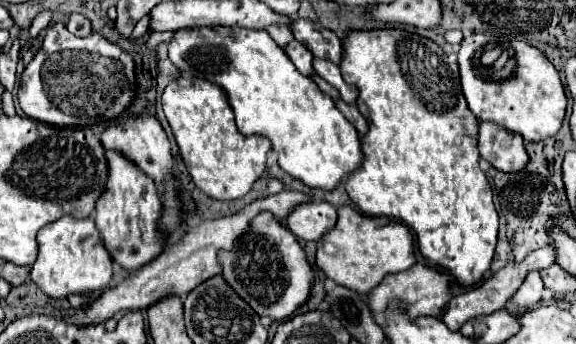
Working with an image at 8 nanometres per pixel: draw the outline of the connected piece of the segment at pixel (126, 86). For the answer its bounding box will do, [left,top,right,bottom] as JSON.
[18,22,136,126]

